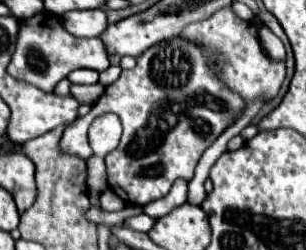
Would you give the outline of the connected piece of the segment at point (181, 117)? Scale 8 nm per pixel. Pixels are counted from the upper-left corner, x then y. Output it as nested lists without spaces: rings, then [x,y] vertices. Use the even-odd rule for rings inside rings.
[[[175,36],[173,40],[165,40],[157,44],[157,48],[145,50],[137,58],[137,66],[133,70],[123,70],[119,80],[109,84],[99,102],[93,106],[93,110],[77,120],[77,124],[69,126],[61,138],[63,152],[69,152],[73,156],[89,158],[91,146],[87,142],[87,130],[91,122],[97,116],[103,116],[107,112],[113,112],[119,116],[123,124],[123,136],[117,146],[117,150],[107,154],[107,176],[109,184],[115,190],[117,196],[121,196],[127,204],[145,206],[157,198],[163,198],[175,180],[191,180],[195,166],[201,158],[201,154],[223,134],[223,130],[233,124],[245,110],[245,100],[237,96],[237,92],[229,92],[217,76],[211,78],[209,72],[209,60],[205,60],[205,52],[197,48],[197,44],[189,44],[189,40],[181,40],[181,36]]]

